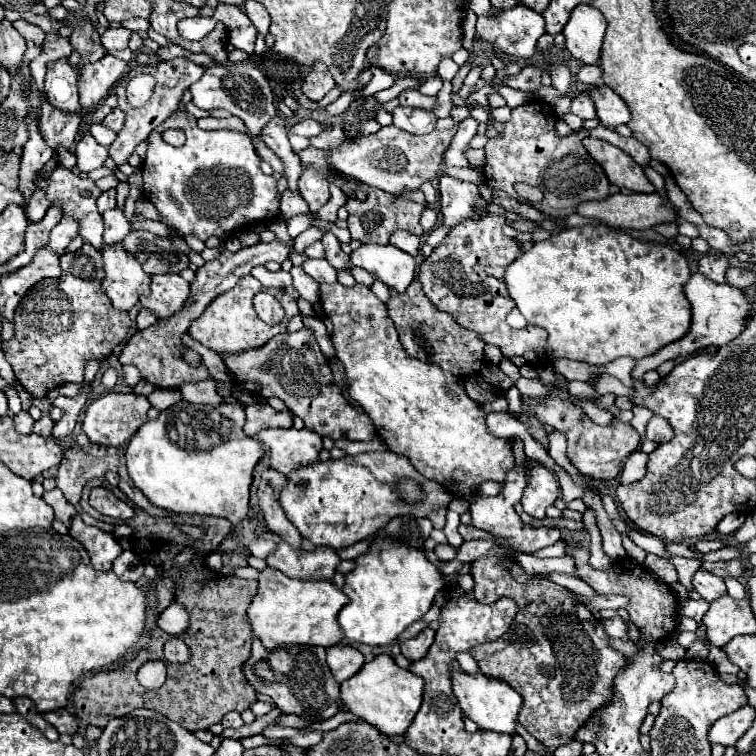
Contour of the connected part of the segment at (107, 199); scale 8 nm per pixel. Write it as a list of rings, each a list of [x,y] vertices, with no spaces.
[[[109,189],[105,193],[101,193],[101,197],[97,199],[97,207],[99,211],[107,211],[107,209],[113,209],[115,207],[115,189]]]

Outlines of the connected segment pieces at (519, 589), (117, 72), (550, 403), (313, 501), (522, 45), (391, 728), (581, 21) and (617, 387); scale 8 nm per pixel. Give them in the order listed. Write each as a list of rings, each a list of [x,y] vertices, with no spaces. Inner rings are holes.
[[[485,557],[471,565],[471,575],[475,579],[475,599],[481,603],[495,603],[501,597],[509,597],[517,603],[517,615],[505,635],[493,643],[483,643],[473,647],[469,653],[477,661],[479,669],[489,675],[507,681],[521,697],[523,705],[519,711],[519,723],[545,747],[559,747],[573,741],[577,727],[581,727],[589,715],[611,699],[613,677],[625,665],[625,657],[607,645],[607,633],[581,603],[575,603],[573,593],[561,585],[547,581],[545,575],[529,575],[513,559]]]
[[[109,53],[97,63],[79,67],[77,87],[79,87],[79,103],[83,105],[83,109],[93,109],[101,99],[105,99],[111,87],[123,75],[127,75],[127,71],[129,71],[127,63]]]
[[[547,395],[535,409],[535,417],[545,423],[555,427],[567,437],[567,457],[569,461],[587,477],[591,479],[603,479],[611,481],[619,477],[621,467],[625,459],[639,449],[639,433],[629,425],[619,421],[617,417],[611,421],[611,425],[597,425],[593,423],[579,407],[575,407],[571,401],[561,399],[557,395]]]
[[[375,451],[375,453],[359,453],[345,455],[343,459],[329,459],[325,463],[313,463],[301,467],[287,475],[287,485],[281,491],[281,507],[287,519],[297,527],[303,539],[313,545],[325,547],[349,547],[371,535],[375,535],[381,527],[385,527],[393,517],[399,515],[423,515],[427,517],[431,511],[439,507],[447,507],[451,495],[435,481],[425,479],[409,459],[391,453],[391,451]],[[403,477],[410,477],[423,489],[423,501],[419,507],[413,507],[401,499],[397,493],[397,483]]]
[[[525,5],[477,19],[477,37],[491,43],[493,49],[501,49],[523,61],[535,55],[535,43],[543,33],[543,15]]]
[[[375,657],[365,663],[357,675],[341,683],[341,701],[343,707],[365,719],[367,723],[379,727],[387,735],[403,735],[411,725],[415,713],[421,707],[423,695],[423,679],[395,665],[391,657]]]
[[[591,5],[575,7],[569,23],[563,29],[567,51],[573,55],[573,59],[585,65],[599,65],[605,29],[607,23],[601,11]]]
[[[605,373],[598,377],[595,390],[599,396],[607,393],[627,397],[631,397],[631,395],[633,395],[632,388],[626,387],[616,377]]]

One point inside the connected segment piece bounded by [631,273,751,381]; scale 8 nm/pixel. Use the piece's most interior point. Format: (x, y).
(720, 312)

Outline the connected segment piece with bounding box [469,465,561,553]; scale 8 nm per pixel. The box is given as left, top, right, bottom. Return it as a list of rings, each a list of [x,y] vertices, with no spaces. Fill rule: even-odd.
[[[525,465],[521,467],[513,467],[509,473],[507,473],[507,483],[505,483],[505,493],[497,495],[497,497],[485,497],[485,499],[477,499],[471,503],[469,507],[469,513],[471,513],[471,525],[481,529],[481,531],[489,531],[495,539],[505,539],[509,547],[513,547],[515,551],[519,553],[535,553],[543,547],[549,547],[549,545],[555,545],[559,539],[561,539],[561,529],[559,527],[531,527],[531,525],[525,525],[519,515],[515,513],[513,509],[513,503],[519,501],[522,498],[523,489],[527,485],[527,471],[525,471]]]

